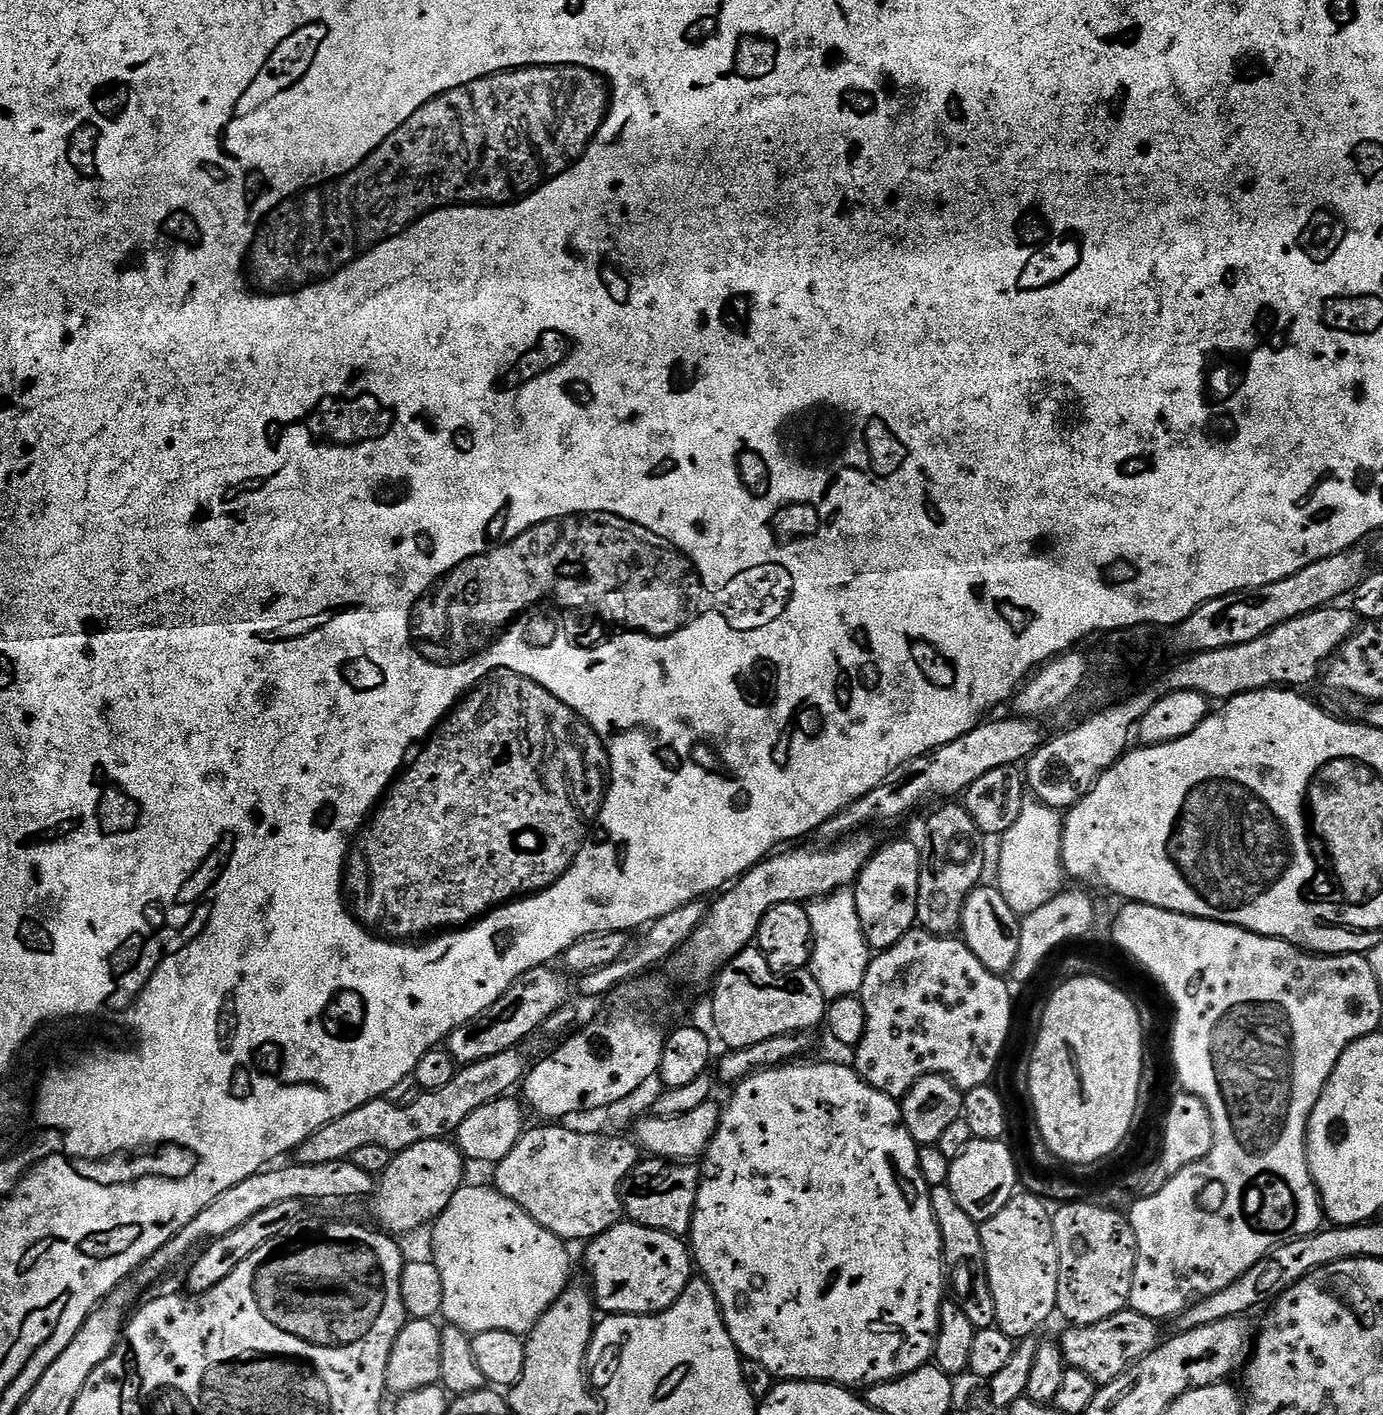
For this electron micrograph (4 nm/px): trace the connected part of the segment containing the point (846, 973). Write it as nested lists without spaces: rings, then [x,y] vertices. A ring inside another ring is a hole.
[[[852,890],[831,892],[807,905],[812,927],[812,959],[810,971],[818,982],[825,1001],[831,1002],[847,996],[859,996],[870,959],[870,949],[858,922],[856,893]]]

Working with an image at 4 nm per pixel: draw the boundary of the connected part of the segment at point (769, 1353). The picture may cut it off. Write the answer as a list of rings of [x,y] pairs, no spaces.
[[[793,1062],[782,1064],[778,1068],[766,1068],[762,1072],[755,1072],[752,1076],[740,1081],[731,1089],[732,1097],[728,1105],[723,1105],[720,1114],[720,1125],[710,1142],[710,1146],[702,1157],[700,1168],[700,1185],[698,1198],[692,1215],[692,1230],[690,1233],[690,1255],[698,1269],[699,1275],[707,1280],[714,1290],[716,1301],[720,1303],[720,1313],[724,1316],[724,1324],[728,1328],[730,1338],[736,1343],[744,1360],[753,1360],[762,1366],[777,1381],[786,1380],[823,1380],[825,1384],[838,1384],[849,1390],[867,1390],[876,1384],[887,1380],[897,1380],[914,1370],[924,1367],[936,1355],[936,1339],[940,1325],[940,1307],[946,1298],[946,1273],[944,1271],[944,1247],[942,1234],[938,1230],[938,1222],[934,1222],[934,1210],[930,1210],[930,1189],[926,1178],[922,1178],[922,1170],[918,1166],[920,1148],[916,1139],[908,1133],[904,1125],[904,1115],[900,1112],[900,1104],[891,1100],[886,1094],[874,1090],[856,1073],[855,1067],[844,1064],[804,1064],[808,1062]]]

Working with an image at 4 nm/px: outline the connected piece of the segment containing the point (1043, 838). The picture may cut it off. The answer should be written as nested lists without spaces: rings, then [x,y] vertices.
[[[1035,798],[1025,799],[1022,806],[1022,814],[1014,821],[1014,826],[1006,830],[1003,836],[999,837],[1000,857],[996,860],[995,887],[999,888],[1002,898],[1010,902],[1010,910],[1023,918],[1034,910],[1046,906],[1046,902],[1053,900],[1059,892],[1065,891],[1066,873],[1064,870],[1064,859],[1062,858],[1062,834],[1064,833],[1065,813],[1059,808],[1051,808]]]

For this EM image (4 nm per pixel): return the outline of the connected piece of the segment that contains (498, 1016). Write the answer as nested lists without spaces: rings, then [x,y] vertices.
[[[545,966],[522,974],[522,978],[514,981],[510,990],[506,990],[494,1006],[490,1006],[476,1020],[455,1028],[447,1038],[446,1050],[456,1059],[457,1065],[467,1066],[482,1058],[502,1054],[502,1050],[523,1045],[527,1036],[543,1029],[544,1023],[570,999],[568,984],[564,981],[565,973],[560,970],[555,972],[554,969]]]

